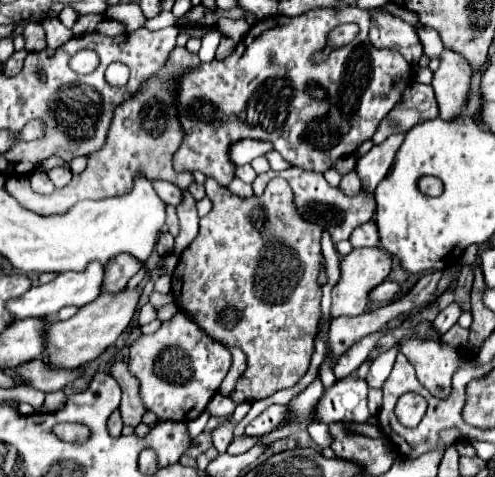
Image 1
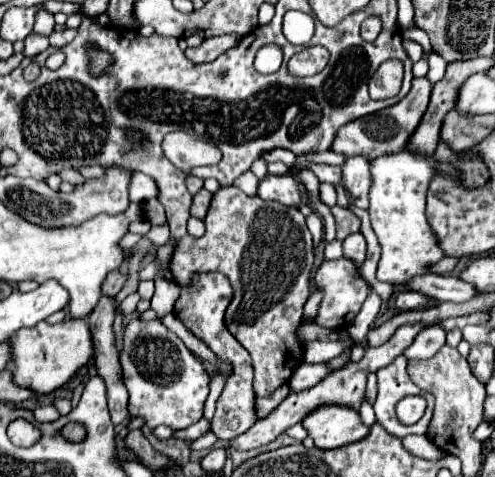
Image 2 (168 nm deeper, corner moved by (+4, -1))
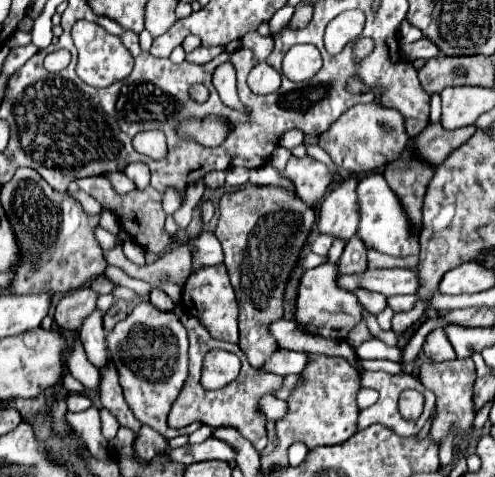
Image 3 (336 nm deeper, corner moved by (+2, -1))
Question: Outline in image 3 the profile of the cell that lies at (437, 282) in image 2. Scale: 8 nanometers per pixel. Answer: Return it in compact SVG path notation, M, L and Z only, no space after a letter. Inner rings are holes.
M367 269L357 277L339 275L339 285L351 291L355 291L357 287L365 287L383 293L385 297L415 295L421 289L419 273L415 269Z

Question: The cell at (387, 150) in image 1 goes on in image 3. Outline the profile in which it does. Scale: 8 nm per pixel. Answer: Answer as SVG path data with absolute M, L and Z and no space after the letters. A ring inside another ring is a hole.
M347 177L325 197L317 221L321 233L331 233L345 241L355 235L361 215L357 185L357 177Z

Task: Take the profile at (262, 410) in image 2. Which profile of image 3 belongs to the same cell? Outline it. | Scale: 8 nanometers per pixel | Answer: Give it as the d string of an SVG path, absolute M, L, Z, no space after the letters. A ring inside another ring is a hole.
M183 315L181 323L187 329L187 335L189 335L189 377L187 377L187 385L183 387L183 393L179 395L179 401L175 401L175 405L169 413L169 425L177 427L177 429L183 427L183 425L189 425L193 421L207 423L213 429L219 427L219 425L235 425L239 429L239 433L245 439L249 439L257 451L263 451L265 445L267 445L267 417L259 411L259 401L263 399L263 395L275 395L283 387L285 377L275 375L275 373L263 373L263 371L255 369L253 365L249 365L247 355L239 347L209 337L207 329L203 329L203 325L199 325L199 321L195 321L195 317ZM209 349L225 349L225 351L237 353L237 357L241 359L239 377L235 381L227 383L223 389L217 389L217 391L205 391L199 383L201 361L203 361L203 357Z

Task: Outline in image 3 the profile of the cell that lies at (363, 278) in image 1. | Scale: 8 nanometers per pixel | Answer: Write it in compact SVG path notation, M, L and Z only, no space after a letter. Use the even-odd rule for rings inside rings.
M323 263L315 269L309 269L301 277L299 285L299 297L297 297L297 321L307 333L321 335L327 339L343 341L347 333L363 319L363 305L359 305L355 293L345 291L337 283L339 267L333 263Z

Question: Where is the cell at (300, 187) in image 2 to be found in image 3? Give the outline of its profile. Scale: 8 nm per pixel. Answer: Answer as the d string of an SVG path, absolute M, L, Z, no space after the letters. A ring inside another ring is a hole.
M321 233L321 235L313 241L313 253L317 253L317 255L327 255L331 243L333 243L333 237L331 237L329 233Z

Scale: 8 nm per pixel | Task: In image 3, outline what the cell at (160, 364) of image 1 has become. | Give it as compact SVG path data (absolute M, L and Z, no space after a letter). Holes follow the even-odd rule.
M141 301L133 307L129 317L117 323L115 329L107 335L107 347L119 371L125 401L131 407L137 421L153 427L167 439L177 435L191 435L195 429L201 427L201 423L191 423L183 429L171 429L167 425L167 415L189 375L187 331L183 329L175 313L163 313L155 309L149 301Z

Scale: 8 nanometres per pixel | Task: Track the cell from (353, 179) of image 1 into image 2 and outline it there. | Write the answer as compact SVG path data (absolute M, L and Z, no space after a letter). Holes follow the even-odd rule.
M335 205L331 211L333 211L335 223L337 223L337 239L339 241L343 241L347 235L359 231L361 221L359 221L359 217L355 213L351 213L349 209L343 209L339 205Z

